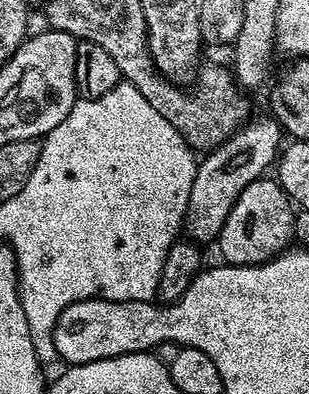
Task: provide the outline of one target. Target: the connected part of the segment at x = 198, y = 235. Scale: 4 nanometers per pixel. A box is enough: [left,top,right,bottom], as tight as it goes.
[184,116,284,243]

